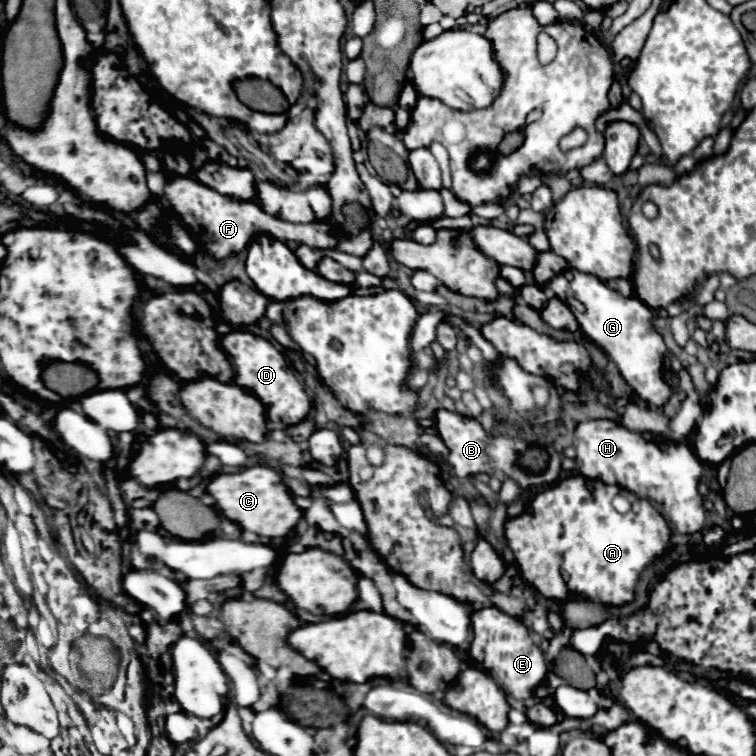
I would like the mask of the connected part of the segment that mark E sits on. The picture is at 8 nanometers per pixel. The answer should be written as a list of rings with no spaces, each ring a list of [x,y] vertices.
[[[490,606],[476,610],[472,614],[474,640],[470,646],[470,656],[482,664],[482,668],[496,680],[496,684],[516,700],[526,700],[532,696],[534,688],[544,680],[548,666],[542,650],[532,642],[528,628],[512,616],[506,616],[502,610]]]

